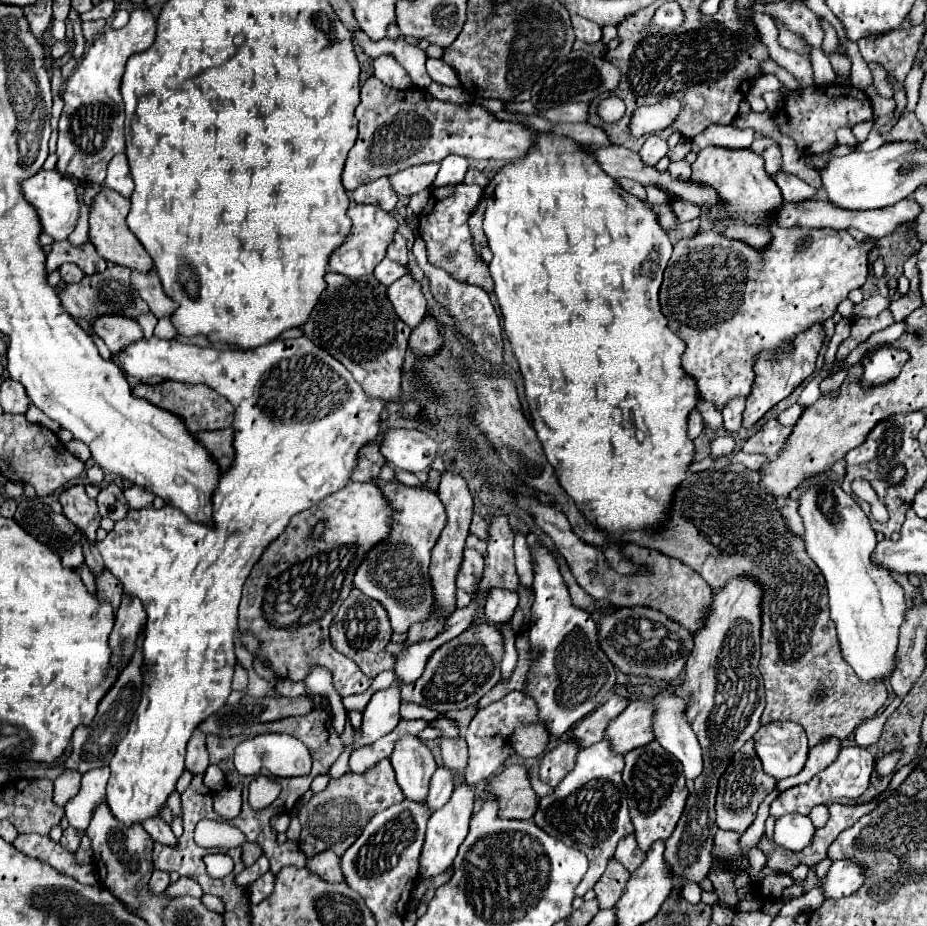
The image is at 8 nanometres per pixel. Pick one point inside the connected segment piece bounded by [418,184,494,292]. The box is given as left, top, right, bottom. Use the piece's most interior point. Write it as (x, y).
(443, 224)

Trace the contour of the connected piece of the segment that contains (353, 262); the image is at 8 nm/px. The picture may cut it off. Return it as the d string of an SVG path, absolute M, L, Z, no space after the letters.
M376 204L352 206L352 208L348 208L348 218L352 220L350 234L344 240L344 244L338 246L332 252L332 256L328 258L328 268L332 272L338 272L338 274L344 274L344 276L350 276L350 278L360 278L360 276L372 274L376 264L382 262L382 258L386 256L386 248L392 242L394 232L398 230L398 222L394 220L392 214L382 212L382 208L378 208Z

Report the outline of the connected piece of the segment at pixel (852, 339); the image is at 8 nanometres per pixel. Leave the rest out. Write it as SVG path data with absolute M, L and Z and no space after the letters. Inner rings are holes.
M884 310L880 312L878 316L874 318L858 318L852 322L852 330L850 330L850 336L840 344L838 348L838 354L836 354L836 362L834 362L834 370L838 372L838 360L846 358L856 346L860 346L872 332L878 332L882 328L888 328L890 324L894 324L894 318L890 314L890 310Z

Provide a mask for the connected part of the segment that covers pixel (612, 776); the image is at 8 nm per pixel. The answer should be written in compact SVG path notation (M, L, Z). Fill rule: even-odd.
M606 740L584 748L576 756L576 766L572 772L554 788L554 794L542 796L538 800L538 810L534 814L534 824L542 828L548 836L562 840L568 846L578 848L586 854L590 868L576 888L576 896L584 896L586 890L594 888L598 878L604 874L608 862L614 858L614 850L622 838L634 832L628 816L626 790L622 784L624 758L614 756Z

